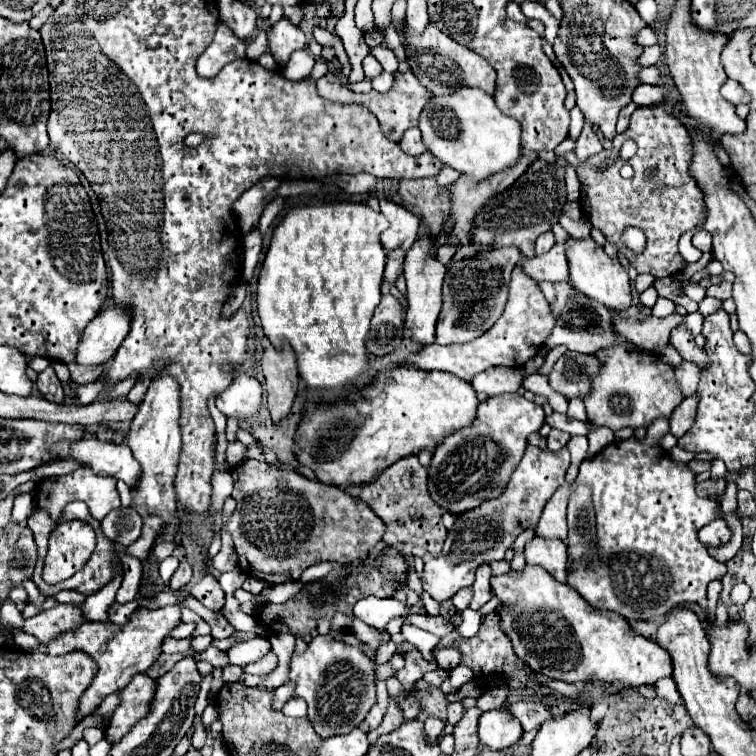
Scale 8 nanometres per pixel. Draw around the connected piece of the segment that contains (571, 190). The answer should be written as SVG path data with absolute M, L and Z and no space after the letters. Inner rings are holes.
M564 165L564 175L566 175L566 199L576 201L580 197L580 181L576 177L576 171L572 165Z

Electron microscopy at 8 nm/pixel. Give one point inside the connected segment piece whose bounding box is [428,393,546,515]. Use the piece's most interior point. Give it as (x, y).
(463, 473)

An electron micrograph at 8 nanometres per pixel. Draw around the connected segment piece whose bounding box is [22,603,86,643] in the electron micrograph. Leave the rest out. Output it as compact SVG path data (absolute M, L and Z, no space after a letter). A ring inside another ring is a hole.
M60 603L54 609L42 611L42 613L34 615L34 617L26 619L24 625L22 625L22 631L34 635L40 643L48 643L50 639L62 635L64 631L76 629L84 621L86 619L84 619L82 611L80 611L80 607Z

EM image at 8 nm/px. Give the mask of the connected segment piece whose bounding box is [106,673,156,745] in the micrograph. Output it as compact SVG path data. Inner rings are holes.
M140 673L136 675L128 687L120 691L122 703L114 711L108 727L106 737L112 745L116 745L150 709L150 701L156 691L156 681L152 681L148 675Z

